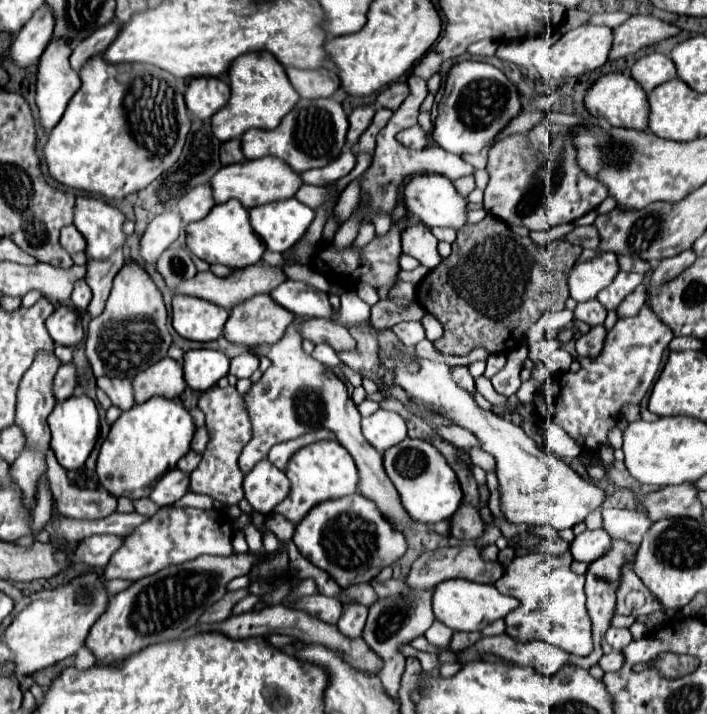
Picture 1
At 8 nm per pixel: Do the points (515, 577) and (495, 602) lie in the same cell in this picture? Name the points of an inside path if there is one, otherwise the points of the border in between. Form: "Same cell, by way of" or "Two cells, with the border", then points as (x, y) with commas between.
Two cells, with the border (494, 585), (498, 592), (511, 596), (519, 602), (518, 607), (514, 608), (504, 619)

